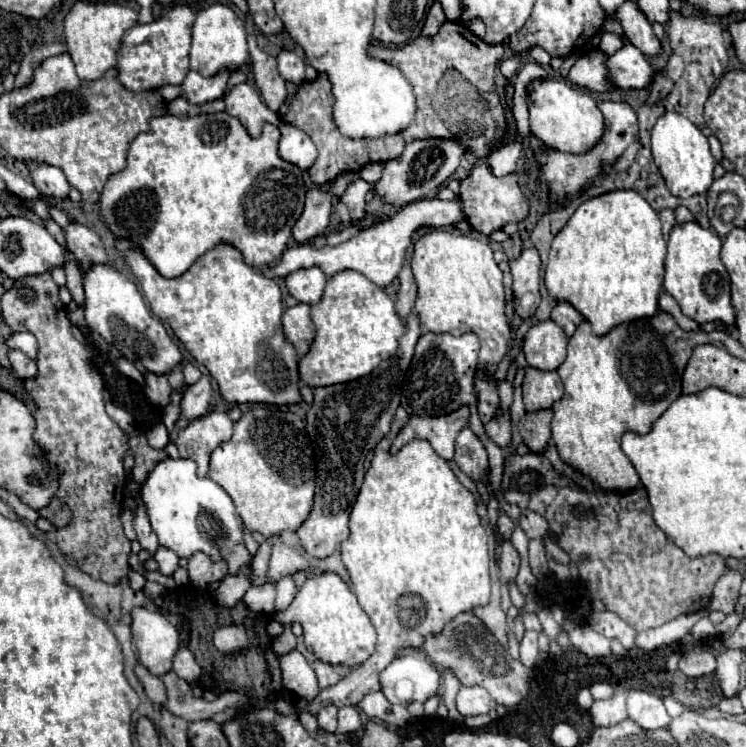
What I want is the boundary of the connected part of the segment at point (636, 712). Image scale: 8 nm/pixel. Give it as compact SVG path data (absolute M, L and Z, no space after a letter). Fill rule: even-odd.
M631 690L627 700L629 718L639 724L643 730L657 730L667 728L671 722L671 716L667 714L663 700L659 696L653 696L645 690Z

